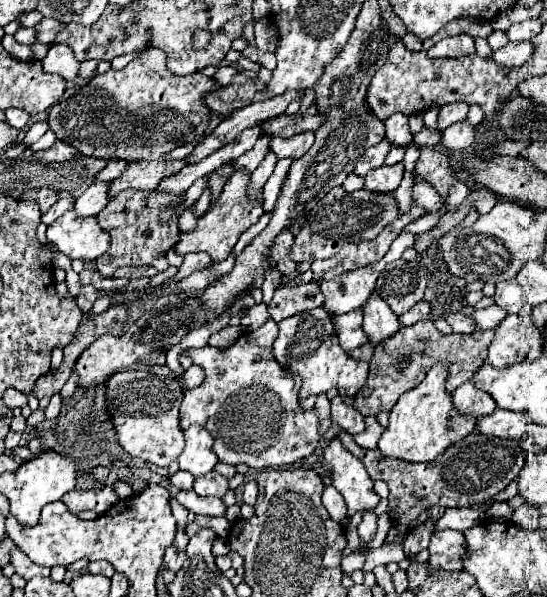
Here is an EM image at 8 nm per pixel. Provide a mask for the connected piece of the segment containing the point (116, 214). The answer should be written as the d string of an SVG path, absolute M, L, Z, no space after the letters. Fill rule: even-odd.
M124 190L114 196L108 206L98 214L98 222L112 236L110 248L106 254L98 256L98 272L104 276L112 276L120 266L148 266L154 258L164 256L178 240L178 208L184 202L186 194L158 194L158 190ZM166 208L174 210L172 222L162 222L158 214Z

